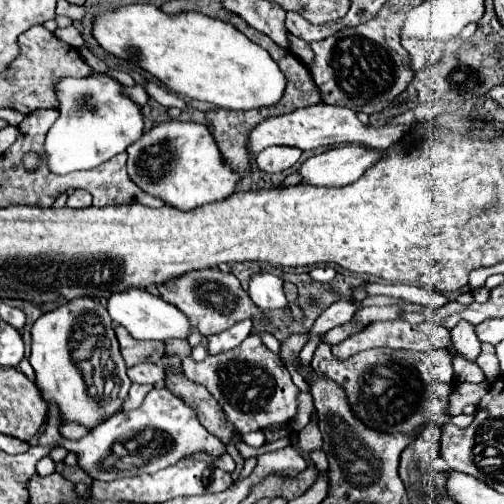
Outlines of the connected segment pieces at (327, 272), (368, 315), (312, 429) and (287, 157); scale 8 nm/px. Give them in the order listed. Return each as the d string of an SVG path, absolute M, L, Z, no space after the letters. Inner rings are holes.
M315 267L309 271L309 277L317 283L331 283L335 279L335 269L333 267Z
M389 305L389 307L363 307L363 309L359 309L353 315L351 323L355 323L355 325L369 325L369 323L379 321L379 319L397 319L401 313L403 311L397 309L395 305Z
M313 415L313 419L311 419L311 423L299 433L297 445L299 445L299 451L305 451L305 453L309 453L309 451L321 447L321 433L319 433L315 415Z
M267 147L257 155L257 165L267 173L279 173L289 169L299 157L301 151L297 147Z

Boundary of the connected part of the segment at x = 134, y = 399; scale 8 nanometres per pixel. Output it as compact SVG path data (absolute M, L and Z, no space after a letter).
M133 383L133 385L131 385L131 391L129 391L129 395L127 395L127 401L123 403L121 411L129 411L129 409L139 407L139 405L143 403L145 395L147 395L151 389L153 389L153 385L139 385L139 383Z

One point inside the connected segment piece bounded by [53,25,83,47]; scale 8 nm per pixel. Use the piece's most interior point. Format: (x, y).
(70, 35)

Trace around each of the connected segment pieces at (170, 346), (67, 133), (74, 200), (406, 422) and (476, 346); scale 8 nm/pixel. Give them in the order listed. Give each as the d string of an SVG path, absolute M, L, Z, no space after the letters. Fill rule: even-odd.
M169 339L167 341L167 351L165 351L167 357L179 357L179 359L183 359L189 353L191 353L191 345L189 345L187 339Z
M105 73L59 79L55 83L55 95L59 101L59 117L51 125L43 145L49 171L53 173L65 175L79 169L95 169L117 153L127 151L127 147L143 135L141 107L125 95L117 79ZM83 97L89 97L89 107L81 105Z
M77 189L69 195L67 199L67 207L75 207L75 209L81 209L81 207L89 207L91 205L91 195L83 189Z
M319 343L313 355L313 369L337 381L345 391L353 415L379 433L405 433L413 435L421 427L445 425L451 421L449 395L455 387L453 357L449 349L415 353L399 349L371 349L361 351L347 361L339 361L331 353L331 345Z
M459 321L457 327L451 329L451 339L453 339L453 347L457 349L459 355L475 361L479 351L481 351L481 341L477 339L475 333L475 325Z

